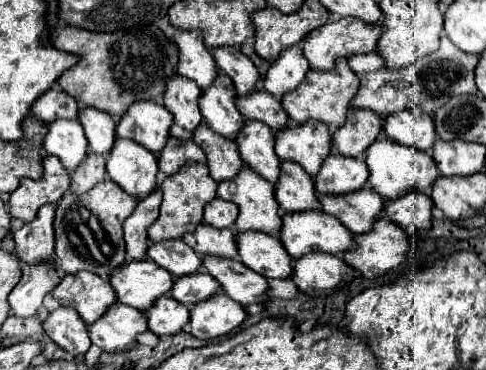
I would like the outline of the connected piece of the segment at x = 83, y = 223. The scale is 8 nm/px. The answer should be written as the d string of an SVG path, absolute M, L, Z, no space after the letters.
M104 179L96 189L90 189L82 197L72 197L70 191L56 205L54 233L56 233L56 259L60 269L68 275L76 275L86 269L100 277L110 277L110 271L124 263L124 239L122 223L132 215L138 205L136 197L124 193L114 181Z

